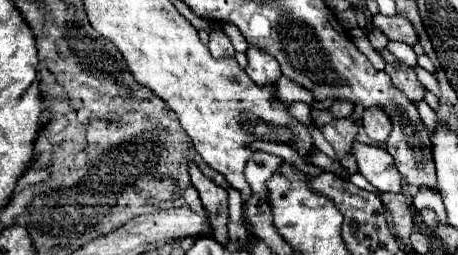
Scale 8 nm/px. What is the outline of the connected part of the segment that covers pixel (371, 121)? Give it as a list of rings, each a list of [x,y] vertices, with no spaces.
[[[368,108],[364,110],[364,116],[362,116],[362,124],[364,124],[364,130],[366,134],[374,140],[374,142],[386,142],[390,130],[392,130],[392,124],[388,120],[388,116],[378,110],[378,108]]]

